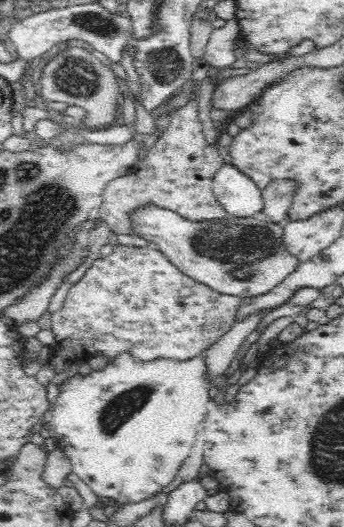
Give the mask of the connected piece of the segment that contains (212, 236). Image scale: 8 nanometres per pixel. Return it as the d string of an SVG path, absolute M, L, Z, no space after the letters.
M148 205L134 210L130 218L131 234L148 240L184 274L222 294L238 298L266 294L298 266L299 260L282 243L283 229L268 220L263 210L251 217L192 221L167 208Z

